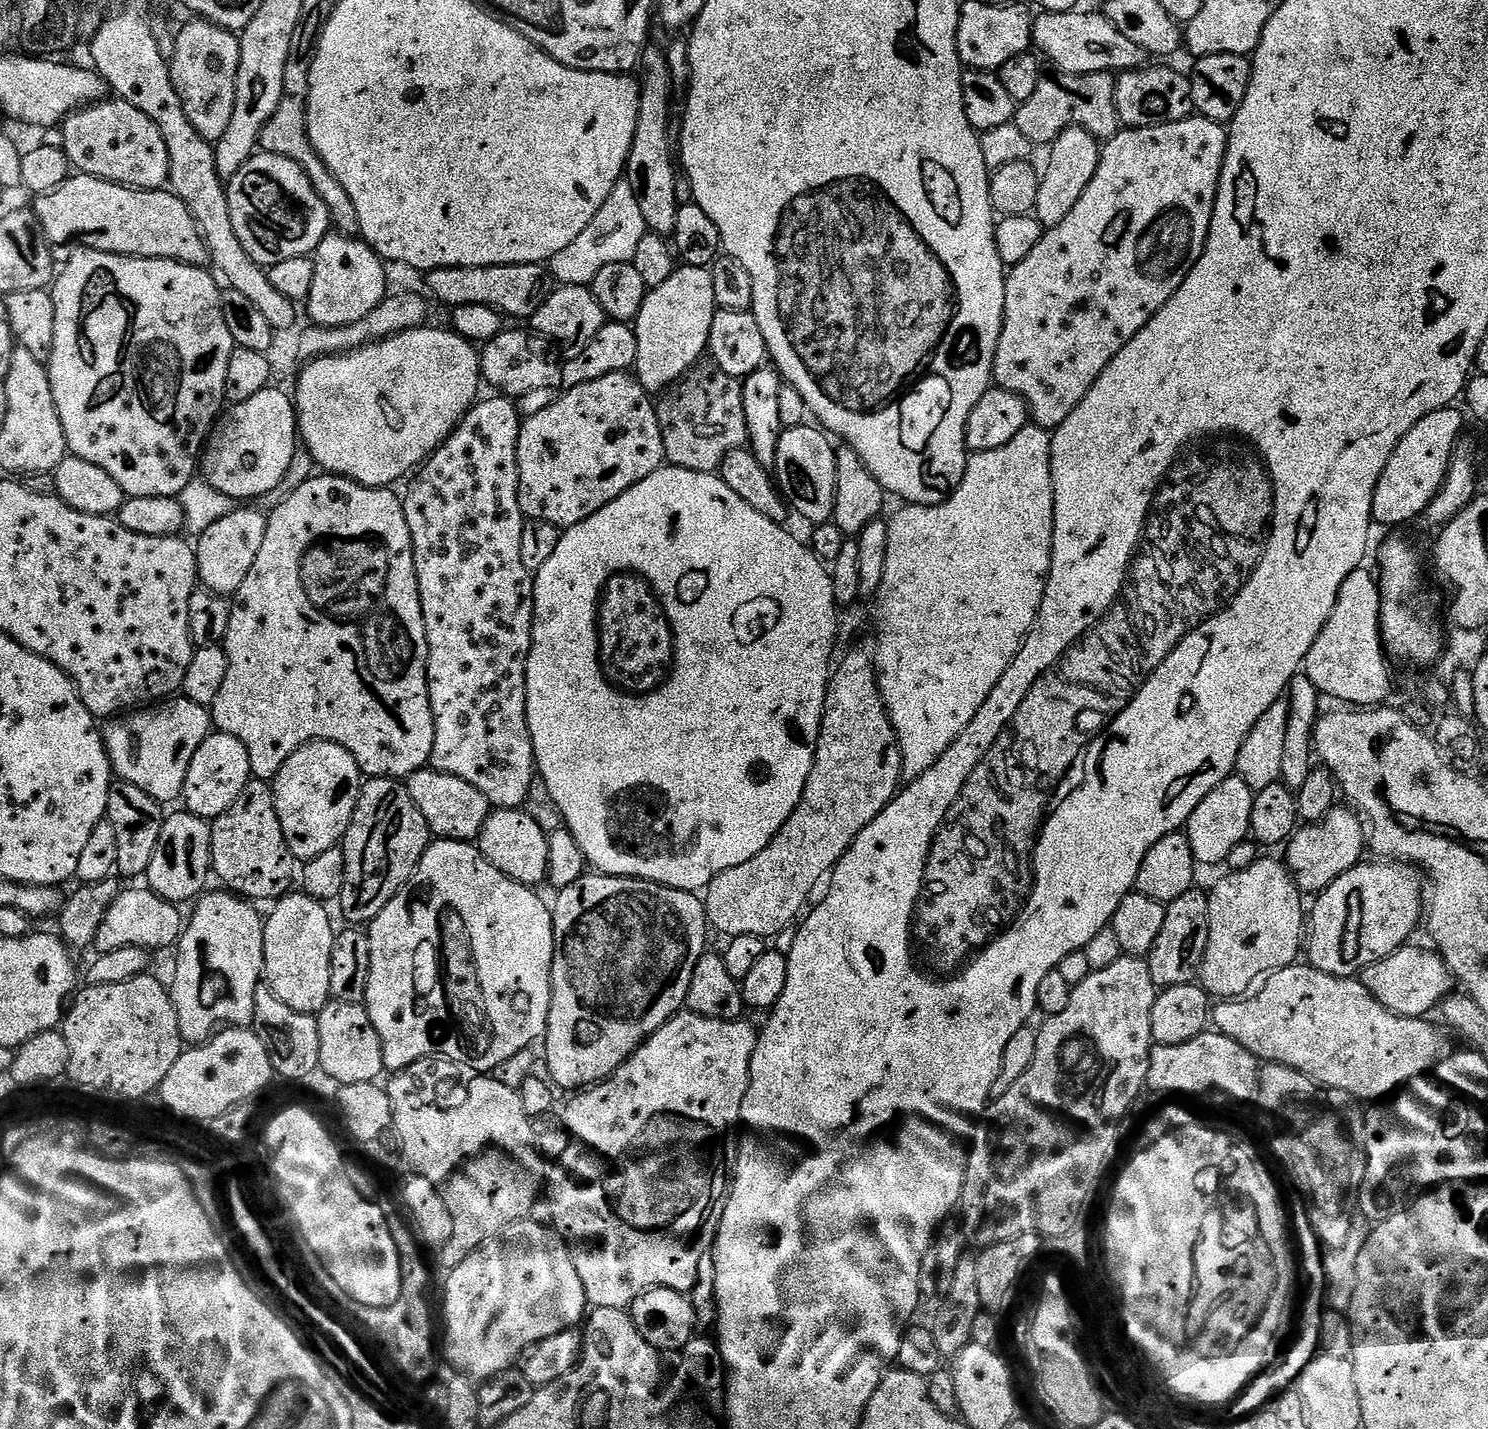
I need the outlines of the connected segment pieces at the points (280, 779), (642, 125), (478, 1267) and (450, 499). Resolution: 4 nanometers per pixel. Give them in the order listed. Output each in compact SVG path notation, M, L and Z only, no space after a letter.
M315 740L294 750L294 754L286 758L271 785L278 822L282 822L282 834L297 861L318 858L318 854L337 847L343 841L354 818L361 783L358 762L354 762L352 755L334 742Z
M655 42L649 43L640 56L638 65L640 97L638 98L638 126L634 126L634 142L630 146L626 179L638 198L642 218L646 218L649 233L671 237L674 222L678 222L681 197L676 197L678 160L674 155L674 124L672 128L672 75L668 53Z
M517 1222L503 1229L447 1275L442 1296L442 1303L448 1308L448 1322L443 1329L445 1352L451 1353L455 1371L473 1382L493 1380L498 1374L509 1371L522 1353L542 1342L542 1338L554 1338L554 1334L562 1330L576 1328L590 1308L568 1245L552 1228L529 1222Z
M501 394L490 396L492 397L489 400L477 399L471 410L460 419L460 425L452 431L444 445L433 456L428 457L426 463L419 469L415 477L417 480L413 482L408 496L403 497L403 502L406 526L410 526L412 535L412 553L416 563L422 618L426 626L426 642L428 643L428 693L434 714L434 750L430 761L431 767L438 772L454 774L454 778L462 778L462 782L470 782L474 790L482 790L482 794L493 809L523 809L529 803L528 795L532 792L532 783L537 783L538 773L526 714L526 670L532 645L534 576L526 570L526 566L522 566L522 526L526 517L520 509L520 475L516 453L522 417L519 407L509 397Z

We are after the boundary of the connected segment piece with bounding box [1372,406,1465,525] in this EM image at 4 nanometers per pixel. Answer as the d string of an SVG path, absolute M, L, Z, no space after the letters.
M1453 406L1426 414L1426 418L1422 418L1418 426L1414 426L1414 430L1407 432L1402 442L1398 442L1374 490L1372 518L1377 525L1408 524L1427 513L1430 502L1446 478L1456 443L1462 439L1463 432L1460 431L1464 428L1465 413L1460 413L1458 409Z

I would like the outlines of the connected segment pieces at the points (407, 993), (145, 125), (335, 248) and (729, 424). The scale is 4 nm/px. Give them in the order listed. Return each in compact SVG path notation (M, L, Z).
M433 839L416 867L416 873L405 882L402 890L386 902L382 914L367 925L370 942L370 982L366 982L366 998L364 1007L370 1014L370 1022L374 1022L374 1030L378 1030L378 1038L382 1038L382 1058L385 1069L395 1074L408 1068L419 1060L428 1060L432 1056L445 1056L456 1064L469 1064L476 1074L488 1074L500 1063L514 1057L519 1051L533 1047L548 1029L548 1015L552 1001L552 963L554 962L554 926L552 925L552 908L544 905L539 891L529 885L519 884L506 874L499 872L483 854L475 843L463 840Z
M109 98L70 113L62 125L64 153L77 173L127 188L160 190L168 184L168 155L162 133L130 102Z
M329 231L314 253L314 286L306 301L308 316L318 327L344 327L366 318L389 295L385 261L366 241Z
M701 362L659 397L656 404L662 430L664 459L671 467L719 473L722 458L748 443L742 383L718 365Z

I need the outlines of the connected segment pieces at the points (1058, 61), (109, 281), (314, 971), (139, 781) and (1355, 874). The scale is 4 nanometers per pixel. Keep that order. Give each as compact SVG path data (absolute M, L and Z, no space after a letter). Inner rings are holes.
M1041 11L1032 22L1032 42L1035 51L1045 61L1048 60L1053 69L1070 74L1094 74L1095 72L1111 72L1119 74L1129 72L1132 68L1143 68L1146 54L1142 46L1130 42L1122 30L1118 30L1099 11L1084 12Z
M77 247L73 252L76 253L69 258L68 265L61 272L59 269L50 288L54 302L54 346L46 361L50 390L54 390L54 406L58 406L58 418L62 418L62 430L66 434L69 453L86 462L94 462L94 466L102 466L102 470L106 470L106 474L110 474L110 478L114 478L114 482L122 486L125 497L179 497L186 482L197 475L198 461L208 433L212 431L226 404L226 370L230 366L230 354L237 347L230 334L230 326L226 326L221 285L207 267L195 268L173 260L143 260L137 256L119 256L93 248Z
M302 890L289 891L271 905L272 913L267 913L264 921L264 975L263 983L286 1006L298 1010L302 1014L321 1012L332 999L330 990L330 954L334 950L337 929L332 928L332 920L321 901L308 896Z
M169 698L127 714L117 715L103 725L104 745L112 763L112 771L117 777L134 786L138 790L146 790L150 798L154 798L161 806L169 806L181 799L186 786L186 770L190 770L190 762L194 762L194 754L198 754L198 746L213 731L212 714L209 709L198 706L183 698Z
M1408 862L1376 863L1380 864L1355 864L1315 897L1316 905L1313 908L1311 905L1310 919L1306 924L1306 960L1312 967L1326 974L1355 977L1366 966L1382 962L1382 958L1394 954L1411 941L1408 939L1416 923L1422 920L1421 873Z

